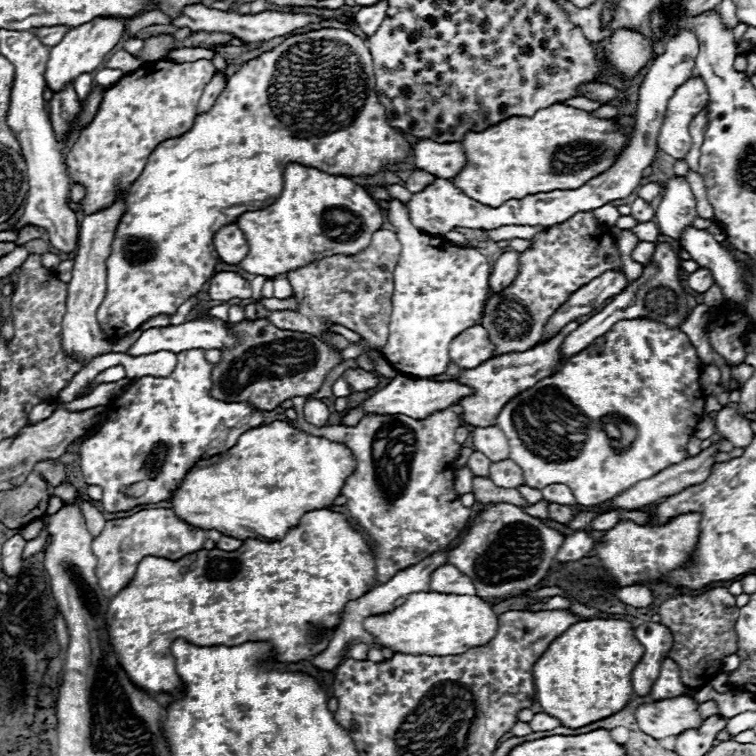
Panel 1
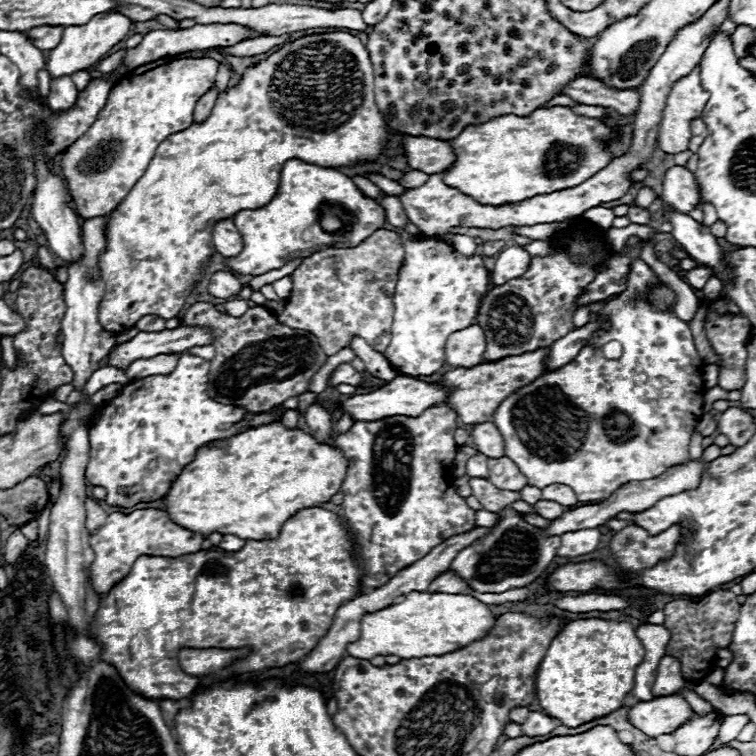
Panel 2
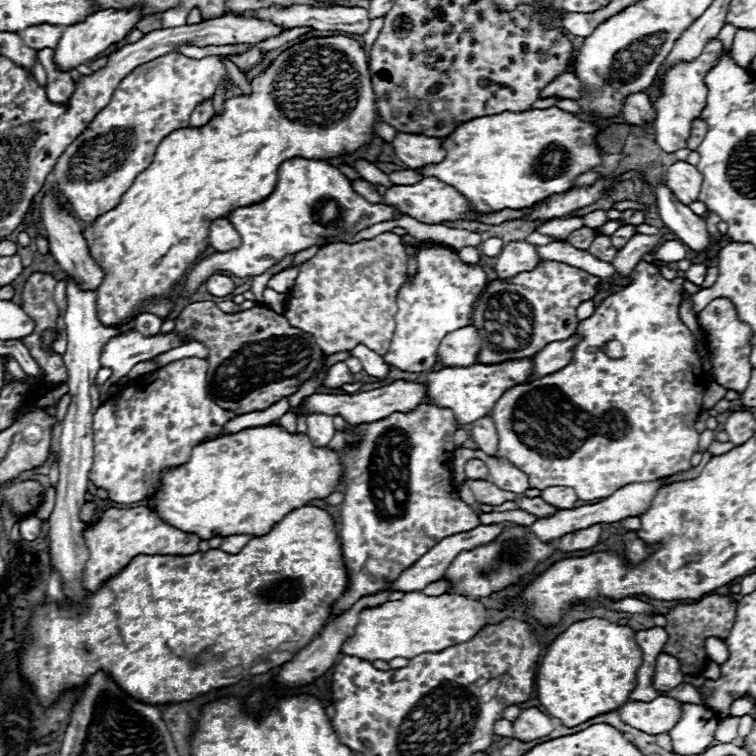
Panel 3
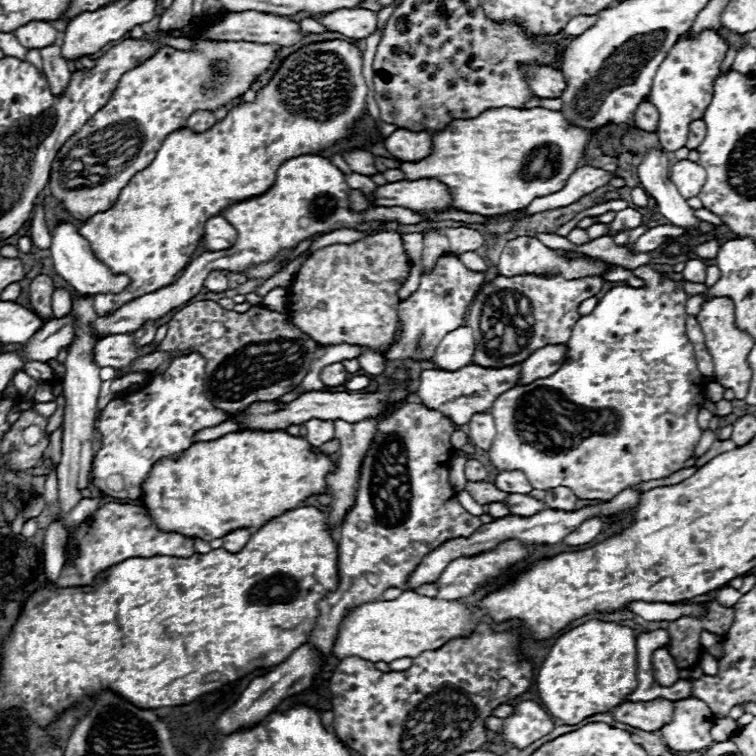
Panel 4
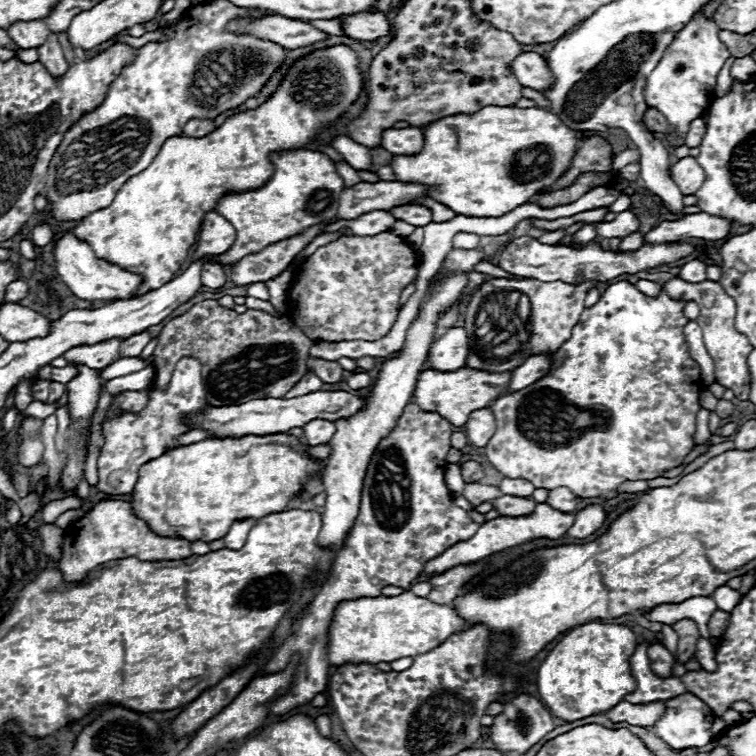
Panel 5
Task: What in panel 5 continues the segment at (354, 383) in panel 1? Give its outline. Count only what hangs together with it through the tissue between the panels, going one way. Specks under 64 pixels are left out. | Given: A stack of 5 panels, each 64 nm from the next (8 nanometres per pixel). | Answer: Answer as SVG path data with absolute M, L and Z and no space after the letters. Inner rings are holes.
M308 360L308 368L314 370L314 374L318 374L318 378L326 384L336 384L342 380L344 370L340 368L338 362L326 362L326 360Z

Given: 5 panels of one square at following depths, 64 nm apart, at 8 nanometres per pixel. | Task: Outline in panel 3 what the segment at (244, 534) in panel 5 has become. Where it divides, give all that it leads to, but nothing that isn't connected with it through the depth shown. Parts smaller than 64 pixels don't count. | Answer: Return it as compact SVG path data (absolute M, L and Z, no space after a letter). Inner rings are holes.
M232 534L232 536L226 536L224 540L222 540L222 544L220 544L220 548L224 550L224 552L228 552L228 554L238 554L244 546L246 546L246 542L250 540L252 536L240 536L240 534Z

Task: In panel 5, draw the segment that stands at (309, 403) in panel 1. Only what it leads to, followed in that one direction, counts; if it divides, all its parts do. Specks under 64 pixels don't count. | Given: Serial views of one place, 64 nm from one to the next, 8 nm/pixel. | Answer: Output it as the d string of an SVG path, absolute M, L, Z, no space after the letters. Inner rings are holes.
M310 420L308 424L302 426L304 428L304 436L308 446L320 446L320 444L328 444L334 436L334 422L330 420Z

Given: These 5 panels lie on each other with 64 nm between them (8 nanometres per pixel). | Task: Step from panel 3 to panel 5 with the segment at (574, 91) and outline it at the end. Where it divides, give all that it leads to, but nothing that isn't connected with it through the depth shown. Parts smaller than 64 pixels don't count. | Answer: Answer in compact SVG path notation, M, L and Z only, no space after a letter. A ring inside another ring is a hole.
M524 52L522 56L518 56L512 62L512 68L514 68L518 82L526 88L544 92L554 86L554 76L552 76L546 60L542 56L538 56L536 52Z

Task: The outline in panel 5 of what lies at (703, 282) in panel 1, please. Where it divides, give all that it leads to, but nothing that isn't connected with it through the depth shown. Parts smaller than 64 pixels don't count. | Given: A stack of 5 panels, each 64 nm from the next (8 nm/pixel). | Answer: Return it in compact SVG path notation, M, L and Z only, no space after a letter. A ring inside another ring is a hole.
M690 260L682 266L680 274L682 280L690 282L690 280L706 280L706 264L702 260Z

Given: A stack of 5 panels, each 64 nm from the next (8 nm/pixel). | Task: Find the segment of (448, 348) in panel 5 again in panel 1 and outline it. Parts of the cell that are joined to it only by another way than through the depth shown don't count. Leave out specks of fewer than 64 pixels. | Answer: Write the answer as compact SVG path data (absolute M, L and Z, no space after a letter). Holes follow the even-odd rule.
M482 326L468 328L458 334L450 344L450 360L460 368L476 368L494 356L494 344L490 334Z

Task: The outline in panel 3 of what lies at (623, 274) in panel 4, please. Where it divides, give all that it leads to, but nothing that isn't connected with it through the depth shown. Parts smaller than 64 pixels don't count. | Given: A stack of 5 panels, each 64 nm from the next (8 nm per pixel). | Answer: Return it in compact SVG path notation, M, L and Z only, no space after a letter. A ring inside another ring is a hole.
M550 242L546 246L538 246L538 256L542 256L544 260L558 260L558 262L566 262L570 266L578 266L598 278L608 278L614 280L614 268L608 262L602 262L598 258L594 258L592 254L588 254L586 250L578 250L574 246L570 246L568 242Z

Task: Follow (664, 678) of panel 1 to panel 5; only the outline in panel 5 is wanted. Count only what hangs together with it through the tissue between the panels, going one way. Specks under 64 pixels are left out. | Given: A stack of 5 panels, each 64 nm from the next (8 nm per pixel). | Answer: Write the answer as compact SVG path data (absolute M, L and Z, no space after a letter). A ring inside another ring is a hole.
M652 644L648 648L648 658L652 664L652 672L662 678L672 678L672 668L674 668L674 658L672 654L662 646L662 644Z

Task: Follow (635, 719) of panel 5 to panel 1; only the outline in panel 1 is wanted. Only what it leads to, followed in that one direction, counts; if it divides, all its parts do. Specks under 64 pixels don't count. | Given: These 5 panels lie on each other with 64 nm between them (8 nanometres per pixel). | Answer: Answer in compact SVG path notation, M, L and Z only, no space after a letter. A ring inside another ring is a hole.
M688 696L642 704L636 710L636 722L640 730L656 740L680 736L690 728L698 728L698 724L704 724L704 720L706 718L700 716L696 702Z

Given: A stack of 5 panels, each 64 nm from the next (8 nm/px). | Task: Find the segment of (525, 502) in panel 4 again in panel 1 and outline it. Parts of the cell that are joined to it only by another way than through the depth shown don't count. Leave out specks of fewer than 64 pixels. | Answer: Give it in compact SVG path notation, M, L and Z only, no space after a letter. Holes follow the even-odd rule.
M550 504L550 518L560 522L560 524L570 524L570 520L574 518L574 510L572 508L566 508L562 504Z

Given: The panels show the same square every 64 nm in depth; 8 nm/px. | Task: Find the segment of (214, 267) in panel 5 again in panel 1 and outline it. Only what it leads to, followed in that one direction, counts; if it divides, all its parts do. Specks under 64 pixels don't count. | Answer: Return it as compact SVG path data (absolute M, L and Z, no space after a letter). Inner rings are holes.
M218 272L210 280L208 294L212 300L220 300L220 302L234 300L234 298L244 300L252 296L252 288L250 282L236 272Z

